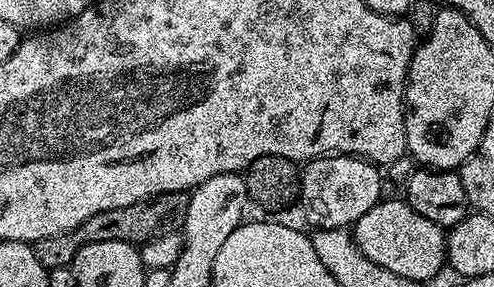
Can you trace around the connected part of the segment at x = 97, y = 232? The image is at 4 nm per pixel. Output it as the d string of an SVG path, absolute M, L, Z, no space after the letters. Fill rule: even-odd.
M170 191L160 195L150 195L147 199L137 201L133 205L125 205L117 209L105 209L105 213L93 213L77 229L65 235L54 235L39 239L33 245L41 265L48 269L53 267L69 267L75 254L85 245L93 241L125 241L142 245L154 235L160 234L168 226L170 219L178 220L187 209L187 195L182 191Z

